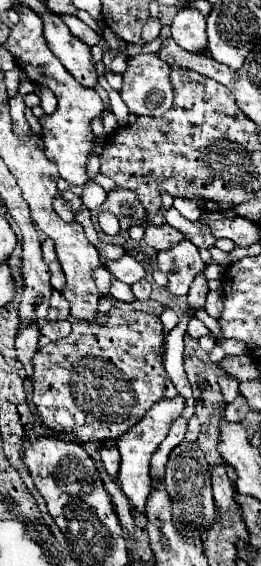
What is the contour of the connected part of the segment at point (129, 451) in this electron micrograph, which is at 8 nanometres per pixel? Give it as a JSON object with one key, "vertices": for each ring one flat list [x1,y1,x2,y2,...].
{"vertices":[[178,395,174,399,162,399,162,403,154,403,154,407,142,417,142,423,138,423,136,427,132,427,130,431,126,431,126,435,122,435,116,441,116,447,120,451,120,471,118,471,118,481,122,491,126,493,126,497,136,505,138,511,144,513,144,503,152,491,152,479,150,479,150,457,152,453,158,449,158,445,162,443,162,439,166,437,172,419,176,419,184,409,184,399]]}

